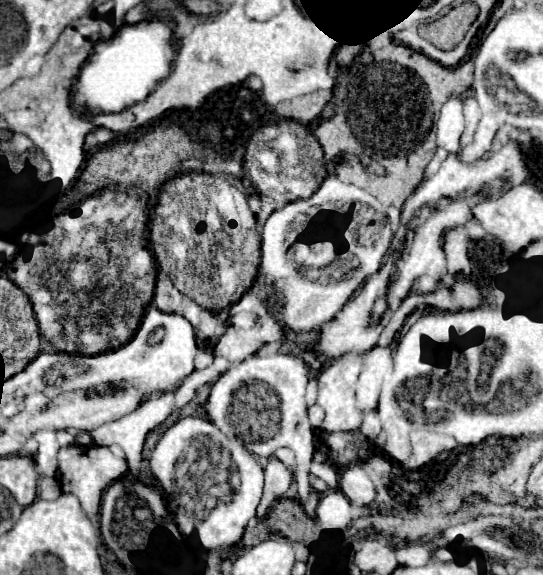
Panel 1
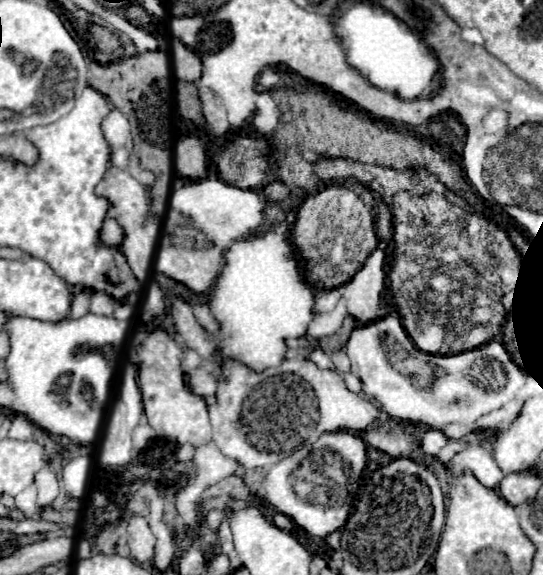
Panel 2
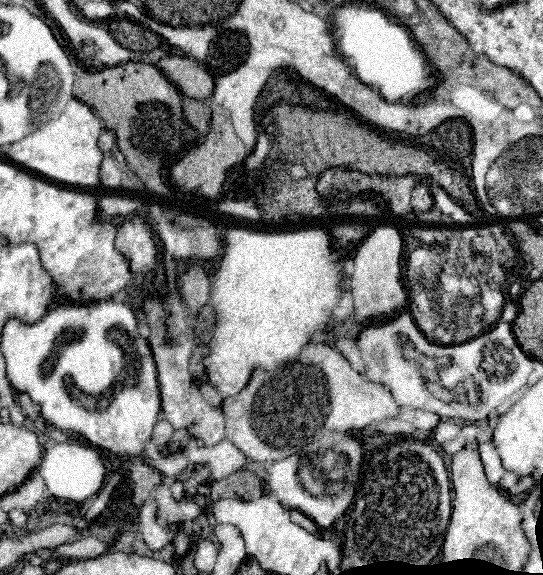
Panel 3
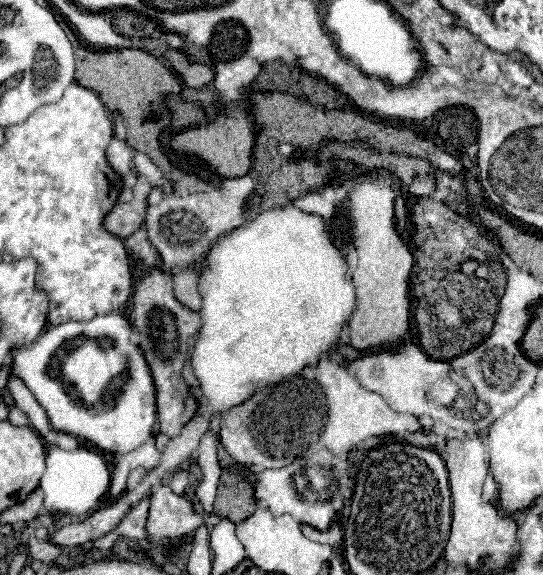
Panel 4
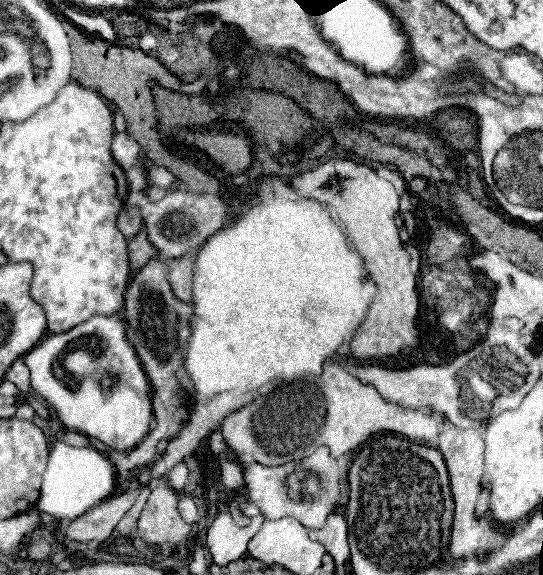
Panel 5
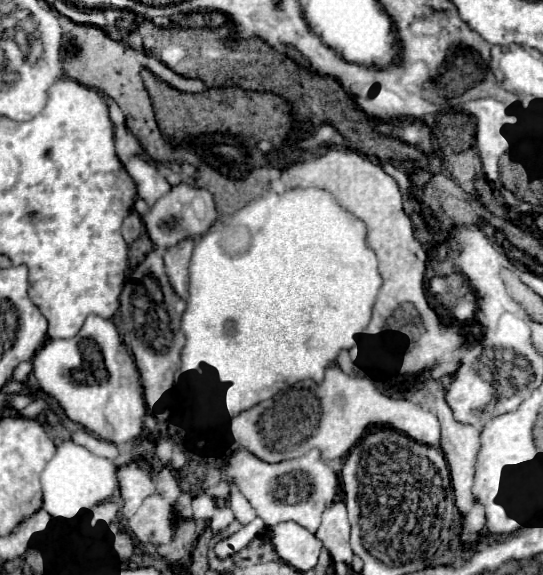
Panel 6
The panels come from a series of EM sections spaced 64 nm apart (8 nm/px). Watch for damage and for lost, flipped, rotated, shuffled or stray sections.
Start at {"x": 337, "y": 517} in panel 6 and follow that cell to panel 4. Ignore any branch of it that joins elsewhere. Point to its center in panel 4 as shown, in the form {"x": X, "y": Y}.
{"x": 334, "y": 537}

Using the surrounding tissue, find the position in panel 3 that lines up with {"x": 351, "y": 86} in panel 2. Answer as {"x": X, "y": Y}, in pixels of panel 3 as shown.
{"x": 359, "y": 97}

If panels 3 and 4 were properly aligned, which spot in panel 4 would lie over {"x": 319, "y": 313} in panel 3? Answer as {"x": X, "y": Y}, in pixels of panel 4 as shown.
{"x": 317, "y": 329}

